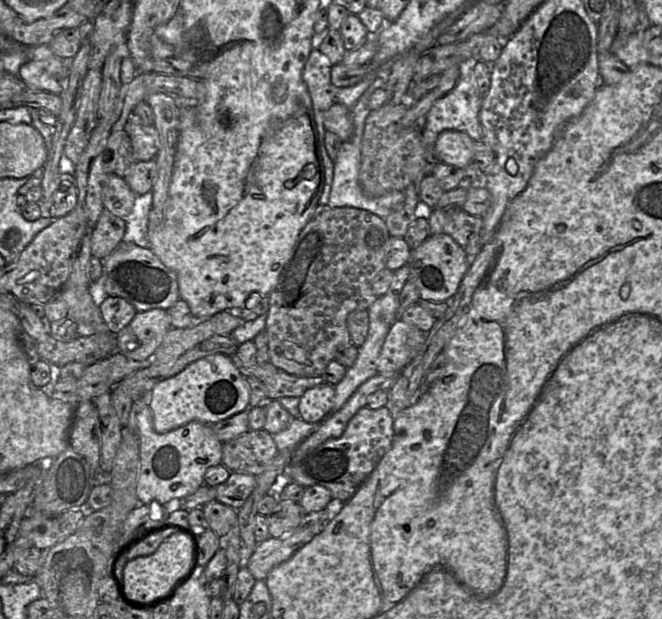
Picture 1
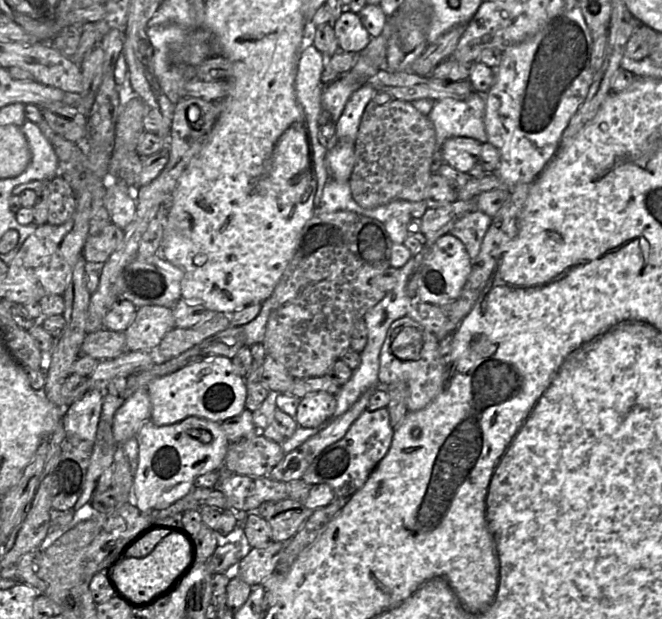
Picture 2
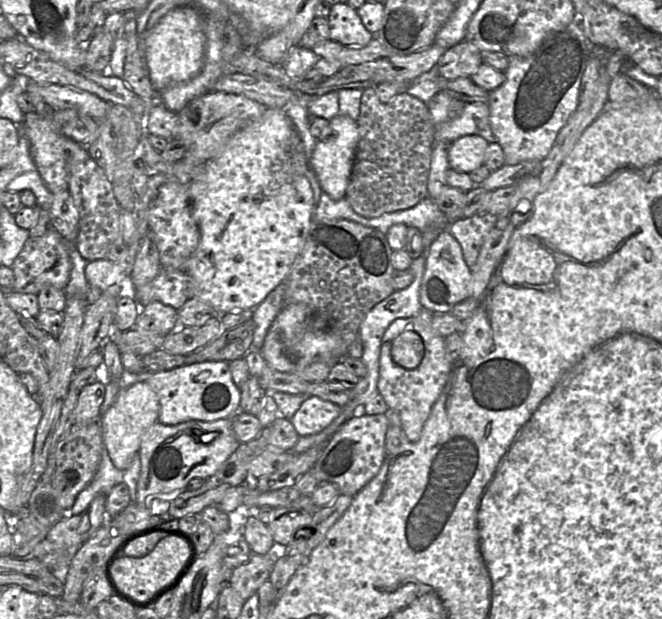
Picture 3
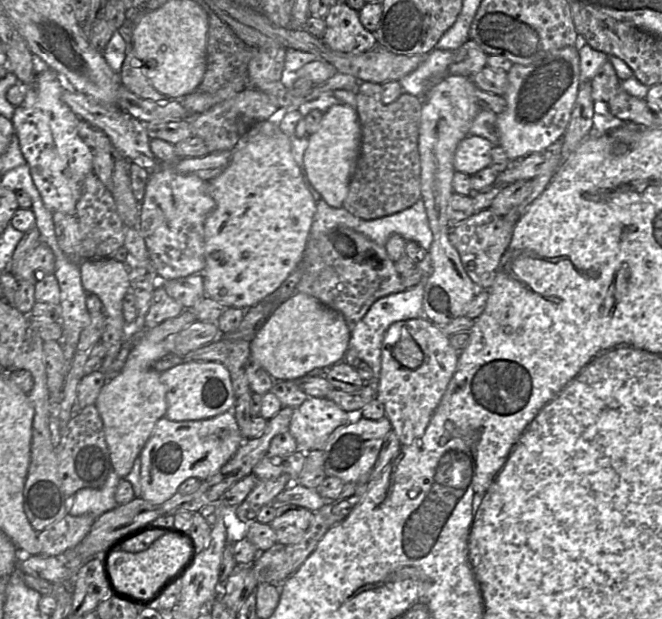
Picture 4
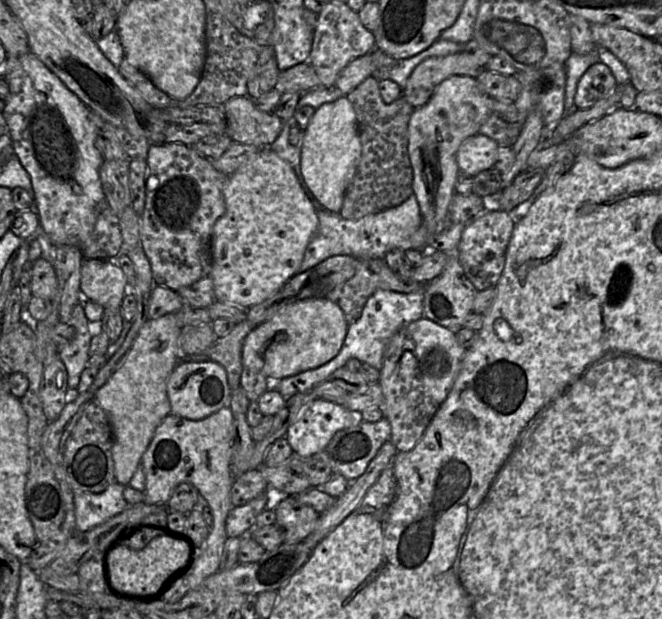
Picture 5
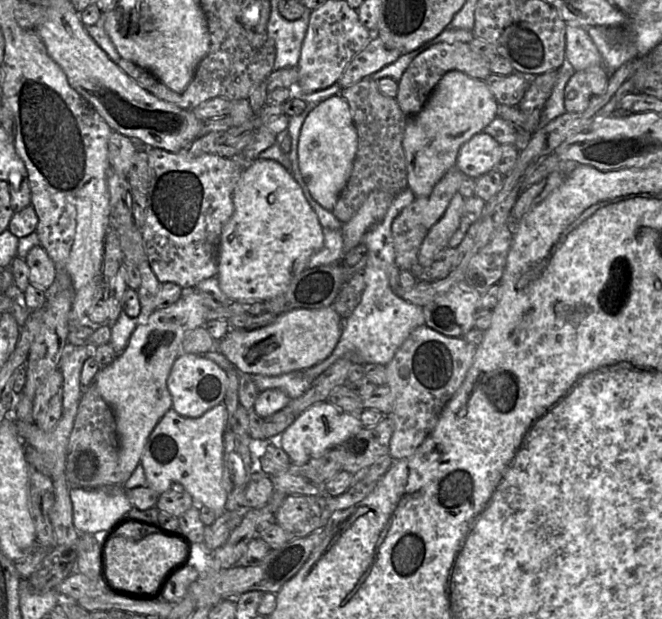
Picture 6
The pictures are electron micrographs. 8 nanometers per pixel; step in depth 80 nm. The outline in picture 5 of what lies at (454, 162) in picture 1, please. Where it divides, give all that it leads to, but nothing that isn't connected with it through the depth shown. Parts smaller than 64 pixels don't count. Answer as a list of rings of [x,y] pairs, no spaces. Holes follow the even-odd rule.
[[[482,134],[468,137],[459,147],[456,160],[459,170],[474,177],[494,166],[499,145]]]

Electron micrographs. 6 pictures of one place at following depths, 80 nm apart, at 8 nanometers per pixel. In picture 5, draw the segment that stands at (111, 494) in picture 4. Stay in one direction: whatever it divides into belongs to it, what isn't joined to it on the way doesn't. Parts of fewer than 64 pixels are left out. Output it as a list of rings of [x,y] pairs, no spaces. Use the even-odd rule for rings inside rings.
[[[114,481],[104,491],[100,493],[73,491],[76,531],[86,532],[98,525],[103,524],[110,518],[124,511],[129,506],[123,496],[124,488],[124,485]]]

